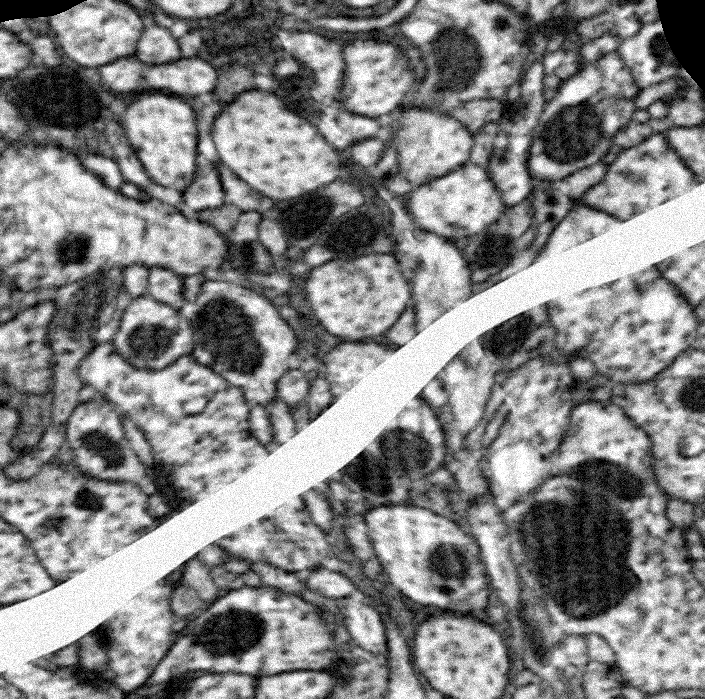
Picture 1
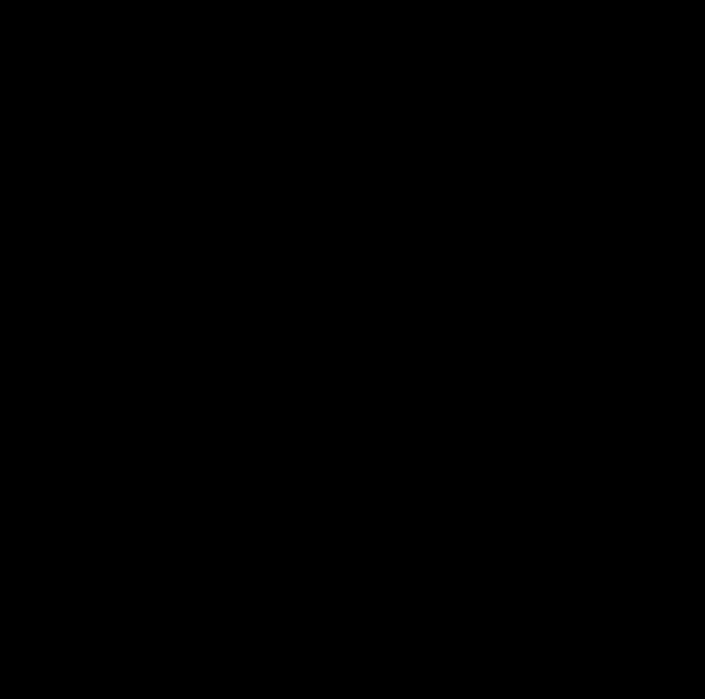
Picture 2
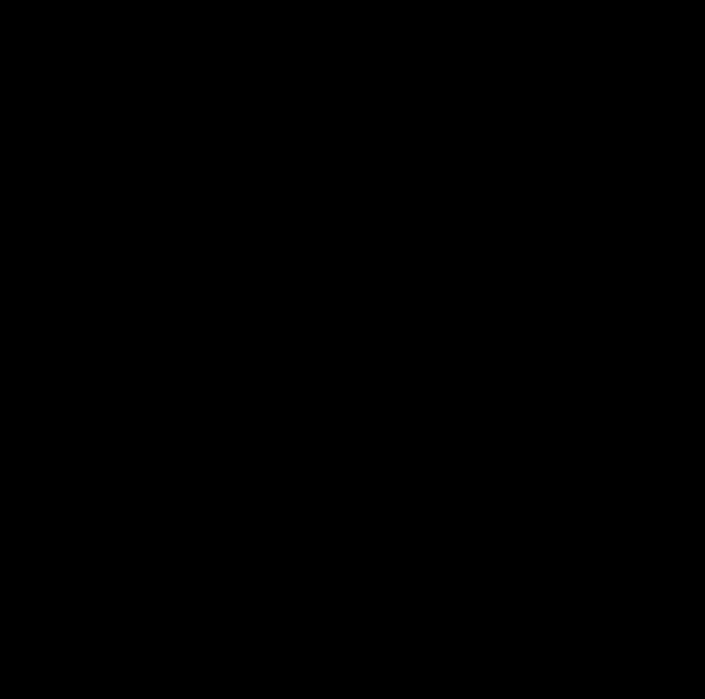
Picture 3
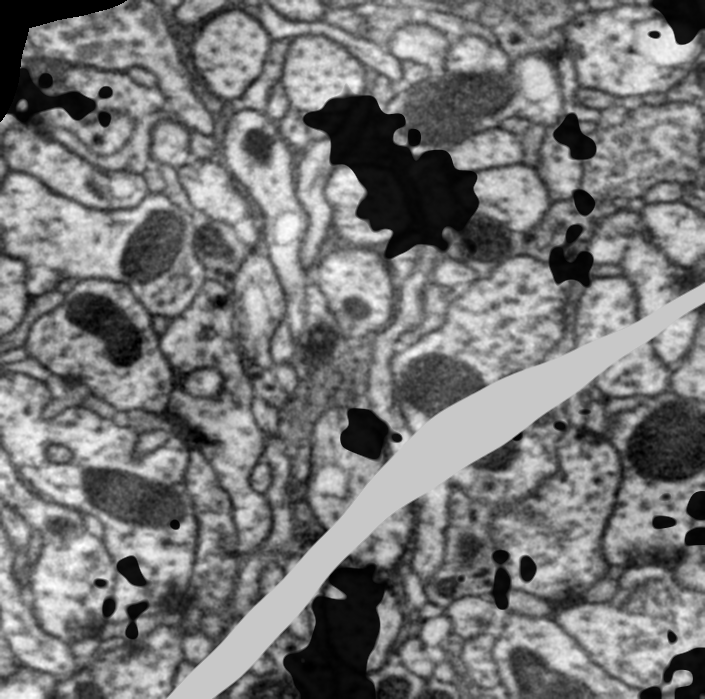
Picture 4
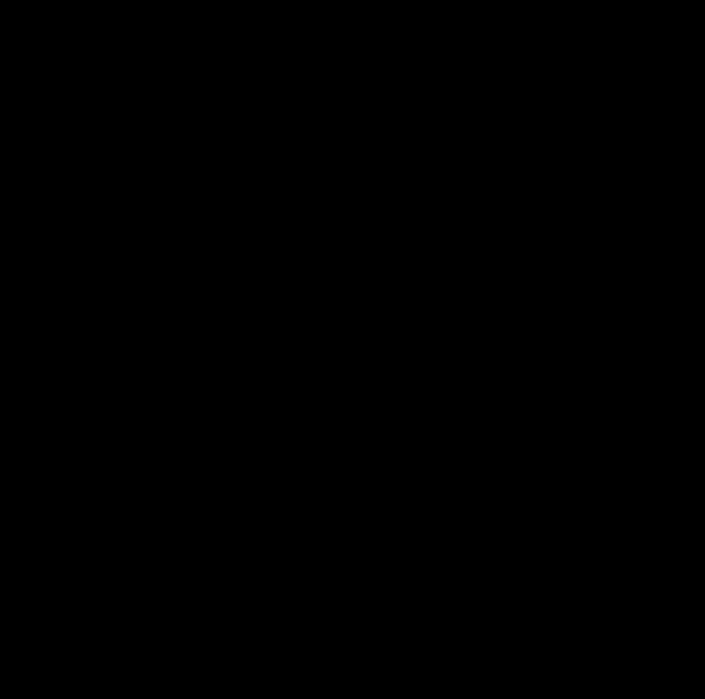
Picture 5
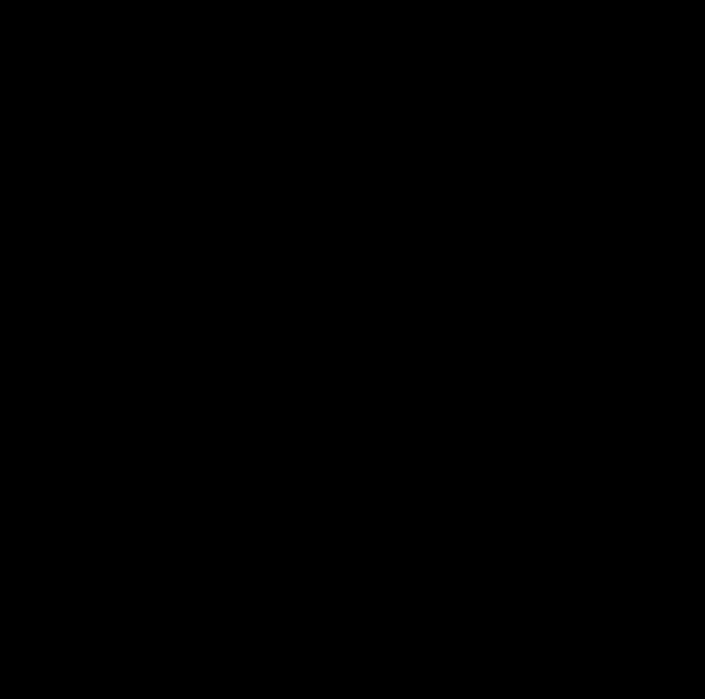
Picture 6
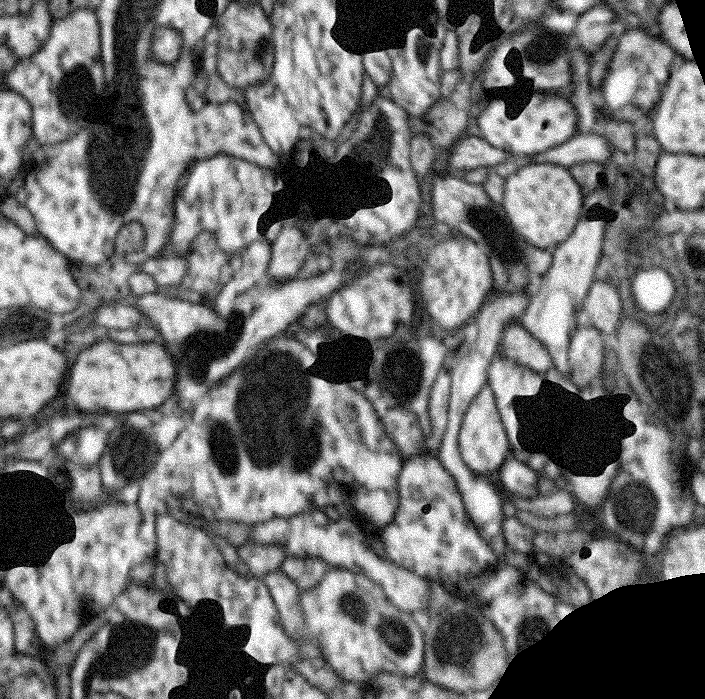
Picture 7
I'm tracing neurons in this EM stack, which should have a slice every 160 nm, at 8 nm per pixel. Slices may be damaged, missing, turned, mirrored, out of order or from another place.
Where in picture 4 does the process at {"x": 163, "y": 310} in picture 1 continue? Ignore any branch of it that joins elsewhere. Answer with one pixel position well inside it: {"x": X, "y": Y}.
{"x": 156, "y": 249}

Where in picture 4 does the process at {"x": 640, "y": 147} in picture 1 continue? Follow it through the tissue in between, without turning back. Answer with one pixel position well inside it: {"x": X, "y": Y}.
{"x": 665, "y": 295}

